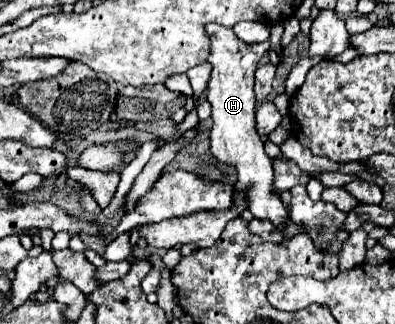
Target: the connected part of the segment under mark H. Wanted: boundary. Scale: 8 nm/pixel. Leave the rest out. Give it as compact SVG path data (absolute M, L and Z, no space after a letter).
M283 23L271 26L269 39L252 46L238 40L230 28L224 28L220 24L208 24L206 30L212 40L210 56L208 56L208 62L212 64L212 78L208 82L208 96L206 96L208 102L212 104L212 120L214 120L214 126L210 130L210 152L218 162L232 166L236 170L234 190L236 192L246 190L244 198L254 218L270 220L274 224L274 230L284 232L290 218L290 204L284 204L280 200L280 194L274 190L272 160L266 156L264 142L260 140L254 126L254 110L256 110L254 70L260 58L271 48L278 54L281 53Z

